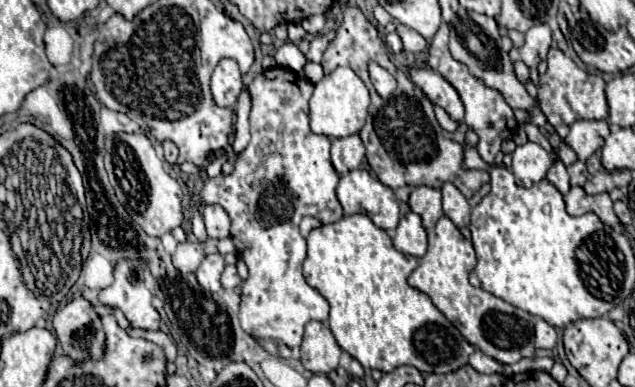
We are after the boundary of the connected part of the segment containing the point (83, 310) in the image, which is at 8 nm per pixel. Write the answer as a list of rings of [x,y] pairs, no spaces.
[[[78,296],[60,308],[54,314],[52,324],[56,338],[68,358],[76,362],[102,358],[106,334],[100,316],[94,312],[92,304],[86,298]]]

